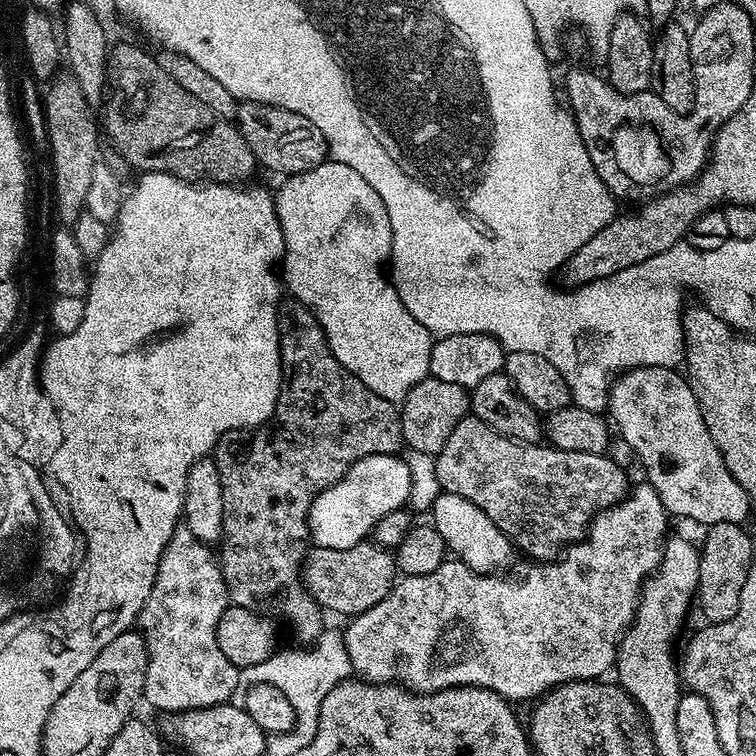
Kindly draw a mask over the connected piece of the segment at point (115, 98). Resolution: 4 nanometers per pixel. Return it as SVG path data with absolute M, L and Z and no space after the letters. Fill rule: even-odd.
M120 44L111 49L108 54L108 86L106 89L106 99L103 101L104 120L102 116L102 132L105 137L112 139L114 147L120 151L122 159L126 160L130 167L140 168L141 173L145 172L165 172L171 176L177 176L179 180L191 180L193 182L211 182L213 184L234 184L239 185L241 182L248 182L252 176L252 171L258 168L258 163L247 145L237 125L231 120L223 120L218 118L218 114L214 114L214 110L210 110L199 98L194 98L194 94L190 94L187 90L182 90L182 86L178 86L178 82L174 82L174 78L170 78L170 74L166 74L166 70L162 70L159 59L155 55L151 56L148 52L143 52L136 44Z

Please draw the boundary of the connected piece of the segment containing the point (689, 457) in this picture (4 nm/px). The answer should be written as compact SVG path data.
M633 368L621 371L612 382L608 391L607 415L611 423L624 435L626 443L632 447L634 455L640 459L644 467L647 483L662 498L662 506L673 517L685 516L696 524L707 526L718 522L734 522L743 525L748 516L750 501L746 490L728 469L726 462L710 430L706 426L706 418L702 418L702 410L698 406L698 398L694 398L694 390L689 386L679 371L670 368Z

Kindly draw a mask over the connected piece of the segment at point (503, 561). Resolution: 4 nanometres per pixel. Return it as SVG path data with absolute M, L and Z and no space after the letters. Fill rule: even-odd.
M440 491L434 498L430 509L430 523L442 534L444 547L453 557L459 558L463 564L477 574L492 574L497 570L504 570L512 560L514 545L474 502L462 498L458 494Z

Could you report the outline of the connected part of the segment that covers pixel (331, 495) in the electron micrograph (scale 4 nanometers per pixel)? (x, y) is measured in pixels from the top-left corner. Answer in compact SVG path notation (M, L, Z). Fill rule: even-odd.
M374 454L354 462L334 486L322 490L308 511L308 535L317 548L350 550L369 539L374 525L409 503L410 466L396 454Z

